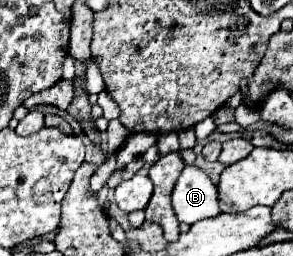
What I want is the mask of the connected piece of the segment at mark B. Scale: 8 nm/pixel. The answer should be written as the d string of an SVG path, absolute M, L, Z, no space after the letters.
M186 165L182 175L176 181L172 191L172 207L180 219L180 223L194 225L196 221L218 217L218 187L210 181L210 177L198 169Z

